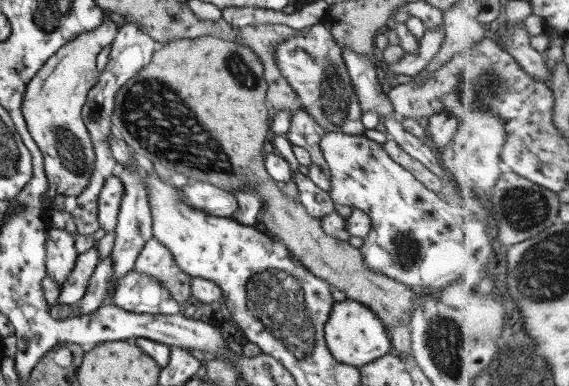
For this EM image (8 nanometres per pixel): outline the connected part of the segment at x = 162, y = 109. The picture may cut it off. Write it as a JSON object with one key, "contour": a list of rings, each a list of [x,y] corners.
{"contour":[[[202,35],[182,38],[157,46],[146,66],[126,80],[114,93],[114,110],[110,115],[112,131],[129,146],[132,152],[146,157],[152,164],[164,166],[178,174],[192,176],[195,181],[212,184],[215,188],[232,194],[233,191],[253,189],[258,193],[262,224],[276,241],[282,243],[291,256],[313,276],[324,280],[331,288],[340,290],[346,299],[358,301],[376,313],[388,333],[398,321],[410,322],[410,313],[418,299],[417,292],[378,272],[370,270],[362,260],[360,251],[348,241],[341,241],[324,233],[319,218],[305,212],[298,199],[287,198],[280,187],[264,169],[262,148],[269,133],[268,110],[264,104],[264,68],[247,46],[236,42]]]}

